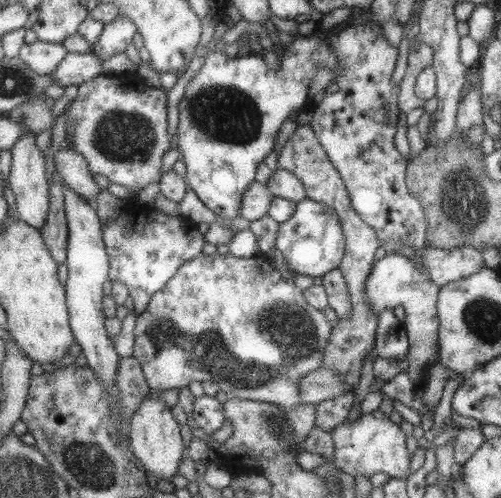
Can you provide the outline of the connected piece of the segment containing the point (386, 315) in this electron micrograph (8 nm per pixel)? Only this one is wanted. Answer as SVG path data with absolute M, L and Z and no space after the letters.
M390 308L383 310L377 320L378 328L373 340L377 356L392 359L399 364L401 371L405 371L409 344L403 320L396 319Z

